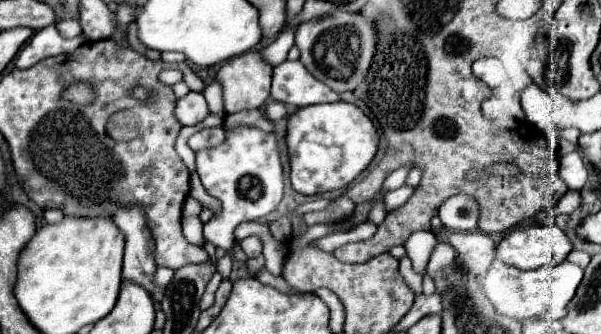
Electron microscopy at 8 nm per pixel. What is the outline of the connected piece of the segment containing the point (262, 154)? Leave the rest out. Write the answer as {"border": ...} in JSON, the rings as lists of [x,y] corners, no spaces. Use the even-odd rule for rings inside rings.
{"border":[[[259,129],[227,131],[225,145],[197,153],[197,173],[209,195],[221,201],[221,213],[203,225],[203,235],[215,247],[229,253],[233,229],[241,221],[255,221],[277,209],[283,197],[283,167],[273,133]]]}

